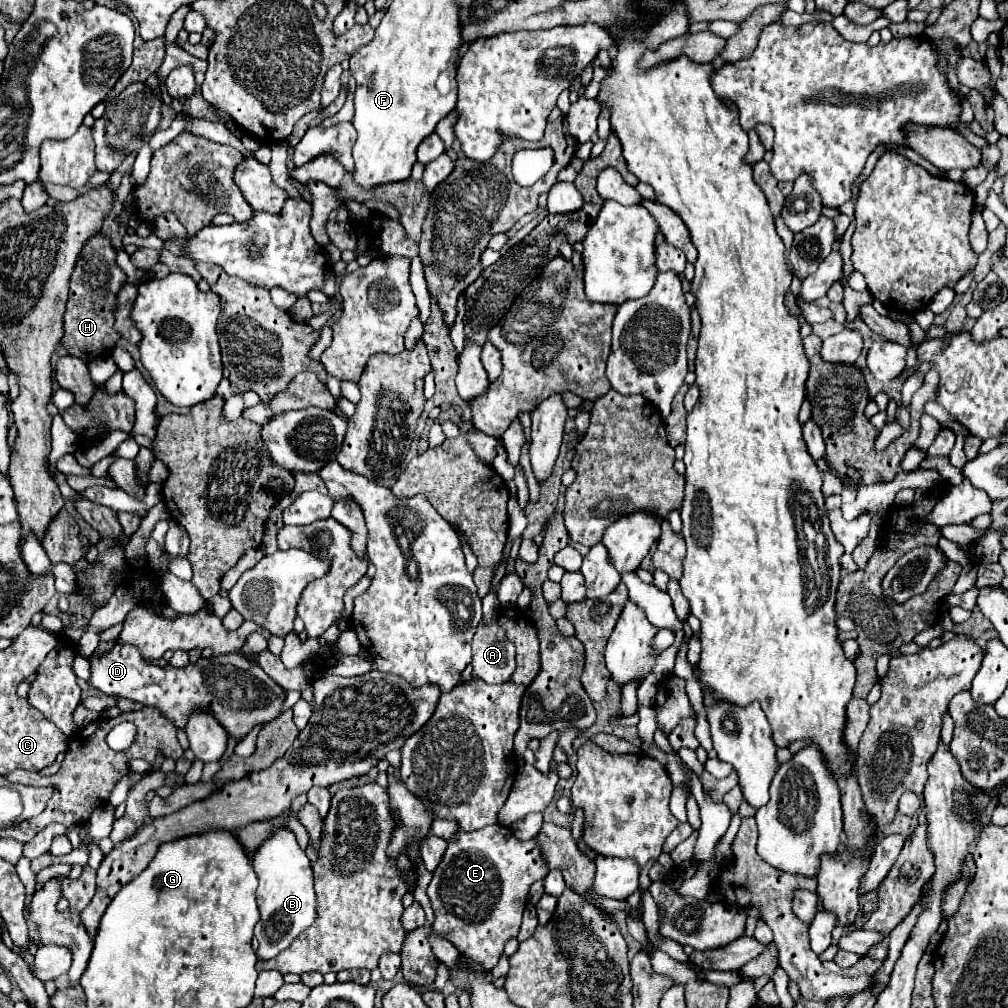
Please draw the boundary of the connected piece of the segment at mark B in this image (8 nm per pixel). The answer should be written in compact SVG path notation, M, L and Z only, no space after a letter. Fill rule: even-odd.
M284 827L276 829L260 849L254 853L254 871L258 875L258 911L260 921L254 927L254 937L258 939L256 955L258 959L272 959L282 949L286 949L306 927L310 927L316 919L316 893L314 893L314 879L310 869L310 859L298 847L294 835Z

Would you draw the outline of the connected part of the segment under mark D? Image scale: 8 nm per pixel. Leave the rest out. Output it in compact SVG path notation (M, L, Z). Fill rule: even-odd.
M100 641L96 651L90 655L90 679L88 685L102 691L104 695L128 697L142 703L144 707L154 707L164 719L172 721L176 727L184 727L188 715L194 709L206 707L224 725L230 737L242 739L252 731L254 725L276 719L282 713L286 693L276 685L260 665L248 661L242 653L198 659L198 663L184 669L174 669L170 665L156 665L142 659L136 653L136 645L122 641Z

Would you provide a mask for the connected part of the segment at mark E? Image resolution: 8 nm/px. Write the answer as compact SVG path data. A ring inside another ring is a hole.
M488 825L478 831L458 831L458 839L452 841L444 853L442 863L432 875L428 885L428 897L434 909L434 931L446 937L464 957L482 965L484 971L492 971L504 951L504 943L518 935L522 913L528 901L530 885L548 875L548 865L540 857L540 845L536 839L520 841L514 837L510 827Z

